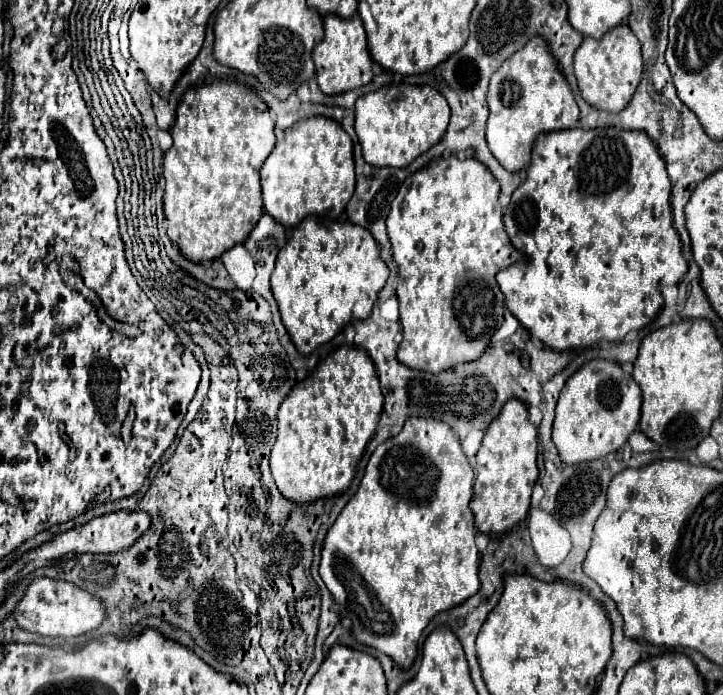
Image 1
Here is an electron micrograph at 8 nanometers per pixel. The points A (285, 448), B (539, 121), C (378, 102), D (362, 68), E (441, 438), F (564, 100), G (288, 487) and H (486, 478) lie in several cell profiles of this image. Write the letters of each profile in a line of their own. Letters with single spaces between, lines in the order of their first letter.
A G
B F
C
D
E
H

